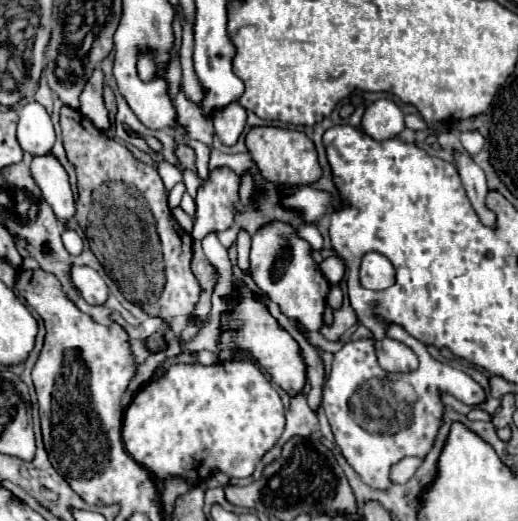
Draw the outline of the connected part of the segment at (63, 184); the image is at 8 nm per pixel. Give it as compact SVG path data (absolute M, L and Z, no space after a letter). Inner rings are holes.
M49 152L47 156L35 156L31 162L31 174L43 192L45 202L53 208L61 222L69 222L75 214L73 192L69 186L69 174L61 162Z

